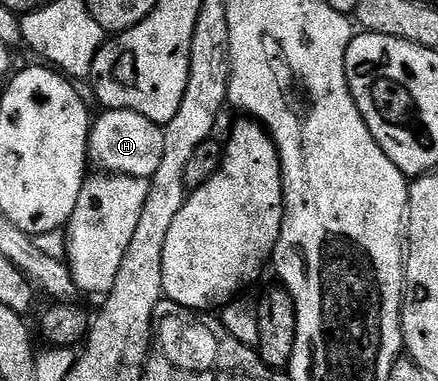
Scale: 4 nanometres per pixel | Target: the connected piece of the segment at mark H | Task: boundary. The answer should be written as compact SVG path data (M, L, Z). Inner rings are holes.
M129 110L100 111L100 116L94 117L91 126L91 139L89 141L89 156L92 161L100 164L102 171L107 174L115 173L123 176L139 176L149 178L161 166L161 154L165 154L165 138L163 128L154 124L149 118L145 118L136 112Z

